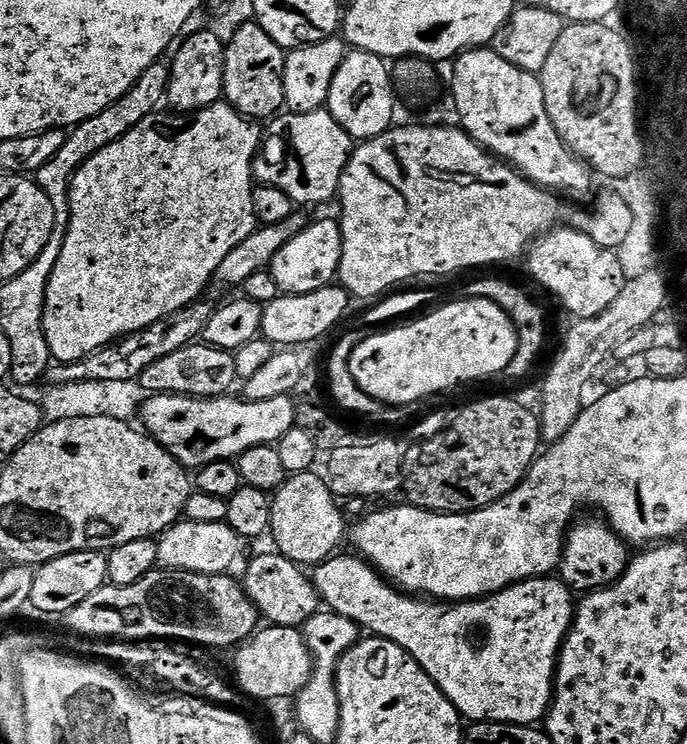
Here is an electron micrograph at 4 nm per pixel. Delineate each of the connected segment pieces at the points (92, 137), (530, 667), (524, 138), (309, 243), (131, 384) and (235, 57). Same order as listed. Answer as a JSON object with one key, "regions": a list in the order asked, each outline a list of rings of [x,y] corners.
{"regions":[[[[157,62],[149,66],[142,74],[142,78],[138,78],[134,87],[125,96],[118,98],[118,102],[114,102],[106,110],[102,110],[102,114],[94,114],[94,118],[71,129],[62,150],[58,150],[58,154],[54,154],[54,158],[50,158],[50,162],[46,162],[46,166],[42,166],[35,172],[36,185],[44,191],[46,198],[50,198],[50,202],[56,208],[57,225],[64,226],[68,222],[68,185],[72,183],[73,174],[90,157],[98,154],[98,150],[110,146],[110,142],[118,142],[118,138],[122,138],[122,134],[134,130],[134,126],[138,126],[138,122],[142,122],[142,118],[153,115],[165,103],[168,94],[169,71],[169,65],[164,62]]],[[[340,555],[315,565],[314,583],[319,599],[331,611],[342,614],[342,618],[350,618],[365,633],[402,646],[439,686],[442,694],[446,694],[465,721],[536,726],[547,717],[554,691],[556,661],[574,615],[574,593],[559,578],[521,580],[519,584],[511,584],[493,596],[481,596],[478,600],[437,602],[405,594],[359,555]]],[[[488,46],[461,52],[455,57],[452,66],[452,100],[460,115],[458,124],[477,144],[481,144],[504,163],[511,164],[521,176],[525,176],[539,188],[547,188],[548,191],[565,197],[584,196],[591,190],[594,173],[564,145],[558,130],[554,130],[554,122],[550,122],[550,114],[546,114],[546,98],[537,73],[527,72],[506,62],[506,58],[502,58]]],[[[335,219],[309,222],[278,254],[270,265],[270,279],[281,293],[297,296],[329,287],[339,277],[342,262],[342,230]]],[[[88,379],[86,382],[48,384],[44,389],[40,390],[41,388],[39,385],[24,386],[19,389],[19,393],[27,401],[40,407],[41,417],[47,423],[80,417],[108,417],[131,421],[148,397],[139,381],[134,380],[95,382]]],[[[251,22],[242,25],[227,42],[224,57],[226,58],[226,70],[224,71],[223,99],[231,104],[236,111],[247,116],[253,122],[264,122],[267,116],[272,116],[279,108],[283,109],[285,107],[284,61],[286,52],[285,49],[278,46],[278,42],[274,42],[274,38],[270,38],[270,34],[266,34],[266,30],[262,30],[260,24]]]]}

